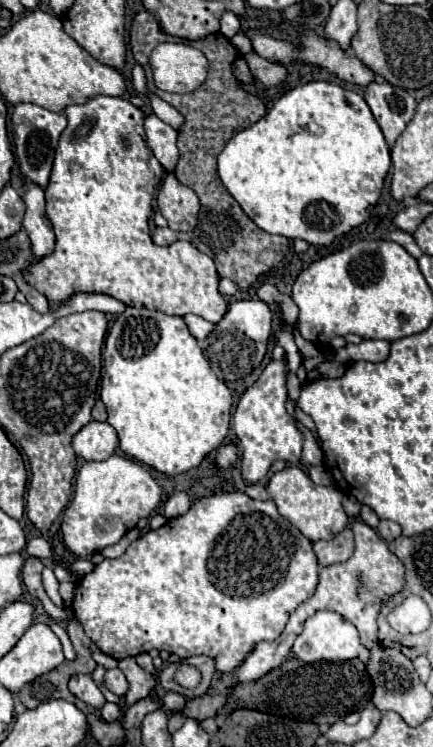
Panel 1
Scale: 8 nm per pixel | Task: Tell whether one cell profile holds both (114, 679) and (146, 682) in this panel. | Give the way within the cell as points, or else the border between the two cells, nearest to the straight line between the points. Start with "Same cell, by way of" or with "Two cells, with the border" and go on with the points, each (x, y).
Two cells, with the border (118, 667), (121, 669), (121, 672), (125, 674), (127, 680), (129, 681), (129, 691), (127, 692), (127, 694), (125, 694), (125, 697), (123, 699)

